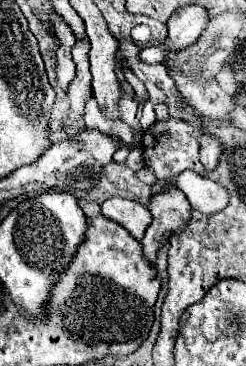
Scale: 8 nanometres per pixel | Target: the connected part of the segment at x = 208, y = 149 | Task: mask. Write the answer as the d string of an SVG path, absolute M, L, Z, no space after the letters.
M206 136L200 140L202 142L202 150L200 150L200 160L202 164L206 166L206 170L214 170L216 164L218 164L218 158L220 158L220 142L216 140L208 140Z

